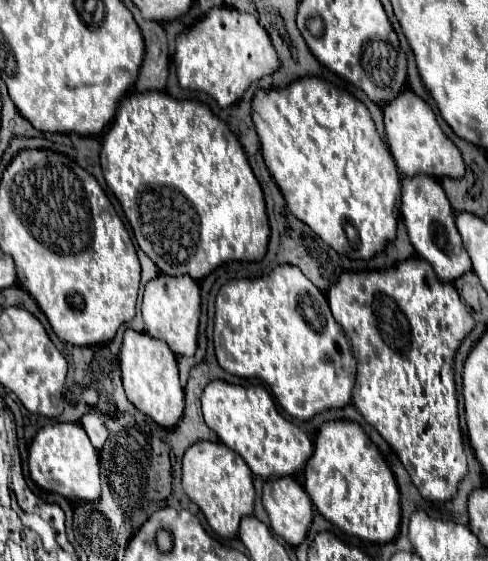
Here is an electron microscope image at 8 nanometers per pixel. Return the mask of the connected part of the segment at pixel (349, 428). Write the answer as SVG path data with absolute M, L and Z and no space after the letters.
M333 420L319 428L313 456L305 466L305 490L315 508L345 534L385 544L399 532L401 506L395 476L355 422Z

